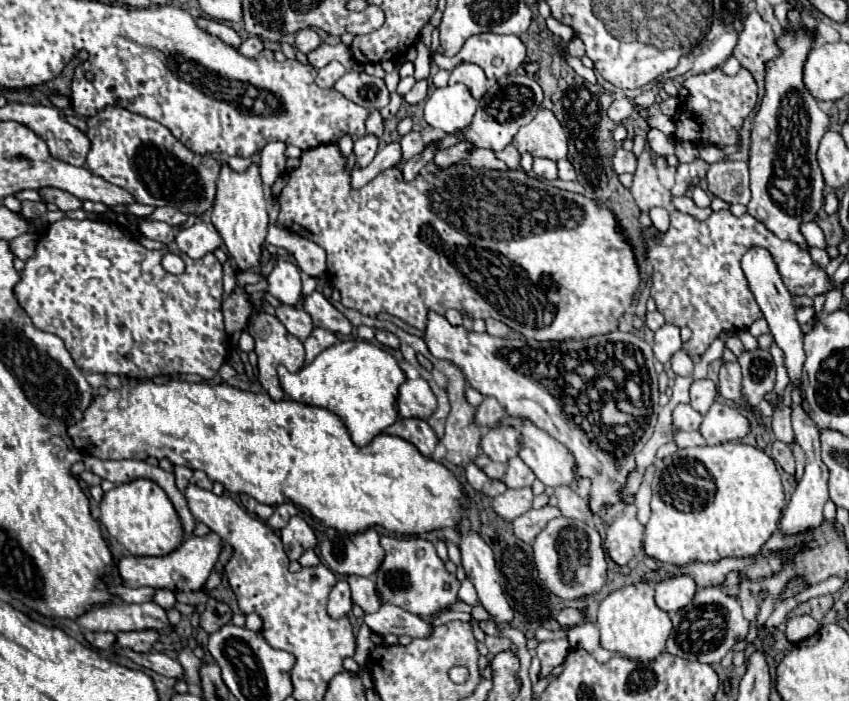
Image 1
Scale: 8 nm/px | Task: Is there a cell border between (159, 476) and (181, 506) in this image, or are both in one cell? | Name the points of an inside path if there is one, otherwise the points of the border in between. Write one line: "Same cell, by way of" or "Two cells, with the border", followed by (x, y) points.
Same cell, by way of (171, 491)

